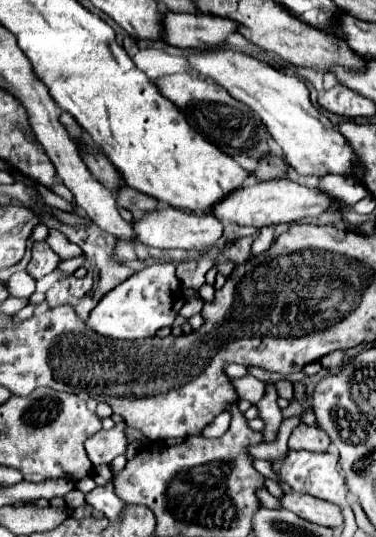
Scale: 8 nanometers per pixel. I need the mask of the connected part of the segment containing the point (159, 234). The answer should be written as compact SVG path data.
M175 207L157 209L155 213L143 215L143 219L135 221L133 229L141 243L161 249L209 249L223 235L223 225L213 215L195 215L193 211L181 211Z

